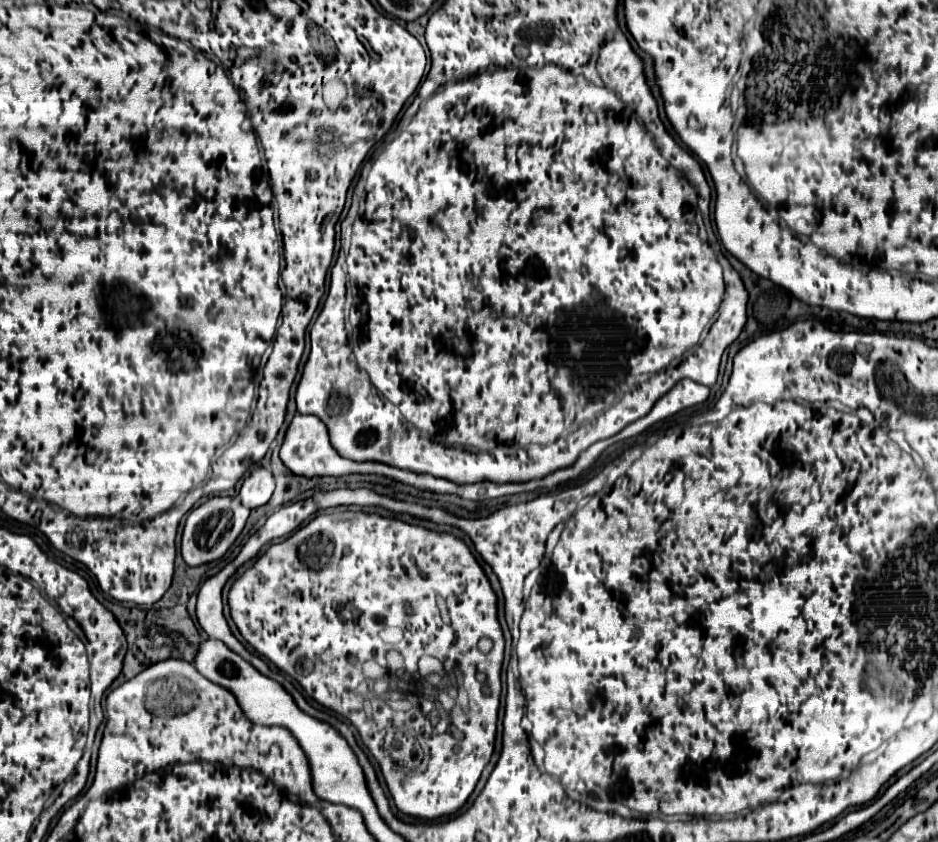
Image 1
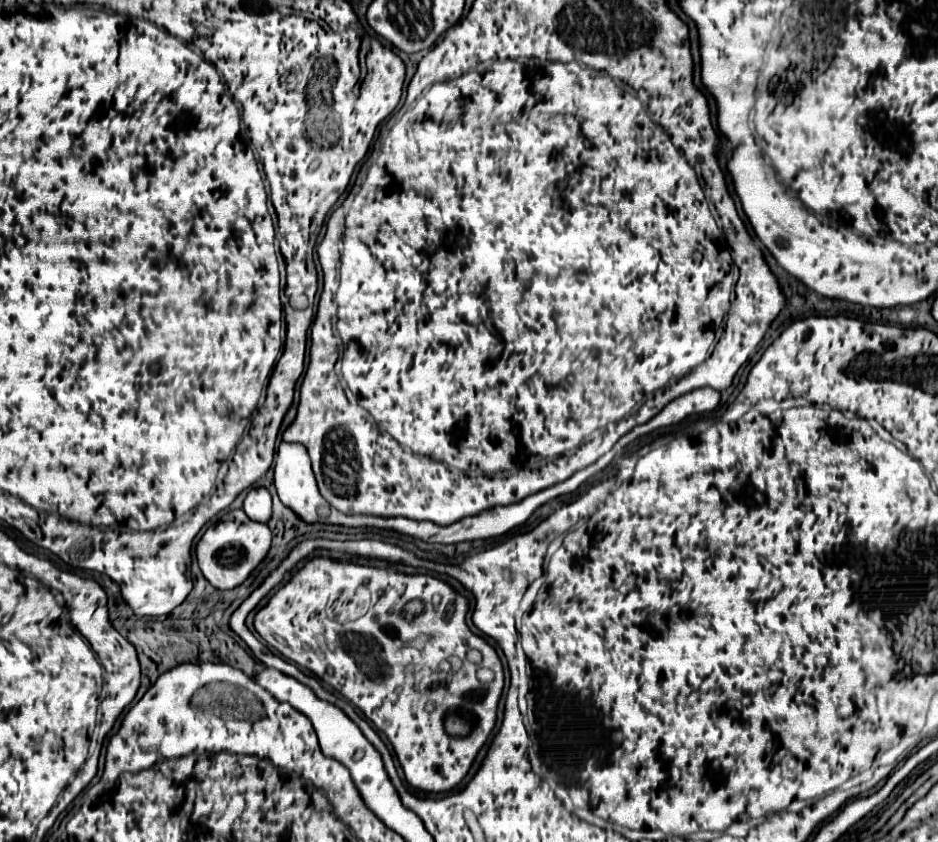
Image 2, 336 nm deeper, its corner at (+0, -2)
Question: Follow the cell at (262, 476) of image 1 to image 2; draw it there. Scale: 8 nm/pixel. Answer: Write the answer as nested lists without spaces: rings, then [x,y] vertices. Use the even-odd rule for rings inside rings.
[[[252,487],[244,499],[244,513],[252,521],[266,523],[272,515],[272,497],[266,491],[266,487]]]

